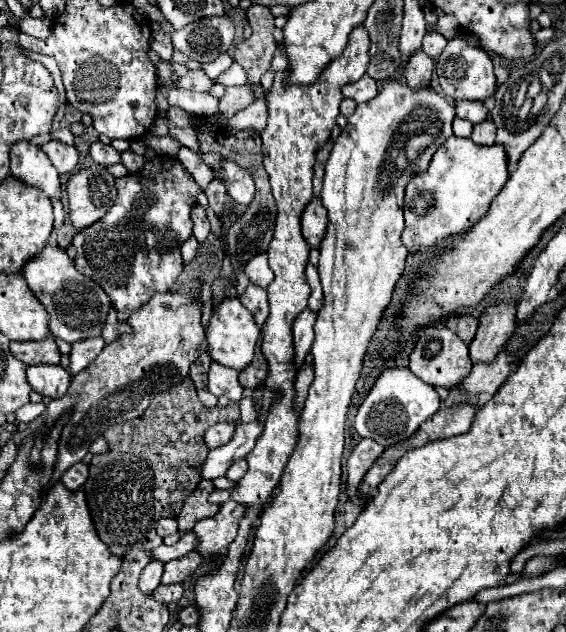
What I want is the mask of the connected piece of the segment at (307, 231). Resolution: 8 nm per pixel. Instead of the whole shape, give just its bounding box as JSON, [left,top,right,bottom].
[302,198,328,248]

